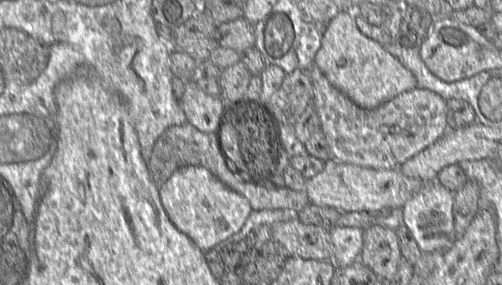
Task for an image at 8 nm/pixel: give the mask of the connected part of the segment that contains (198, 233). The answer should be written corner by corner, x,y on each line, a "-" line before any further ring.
188,165
175,170
158,192
169,220
203,252
237,233
252,211
243,195
225,186
203,166

